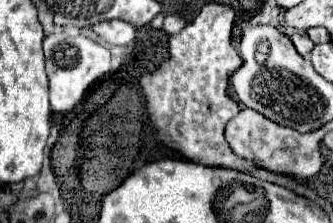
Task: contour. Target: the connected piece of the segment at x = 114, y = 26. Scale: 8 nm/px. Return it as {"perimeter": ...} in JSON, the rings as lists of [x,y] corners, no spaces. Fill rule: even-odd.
{"perimeter":[[[107,21],[107,23],[97,23],[91,27],[101,39],[105,39],[111,45],[129,45],[135,37],[135,27],[127,21]]]}

